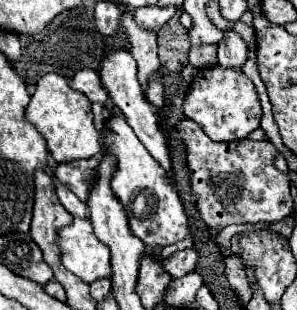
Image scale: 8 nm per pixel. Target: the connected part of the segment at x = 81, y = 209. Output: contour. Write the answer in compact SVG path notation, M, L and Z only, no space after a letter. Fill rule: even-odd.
M53 175L53 185L55 185L55 193L61 201L61 205L71 213L71 215L77 215L77 217L87 217L87 205L75 197L75 193L71 193L63 183L59 183Z

